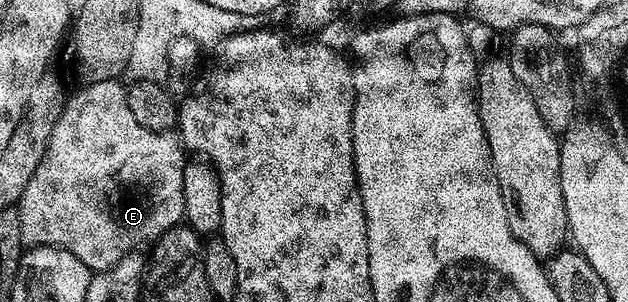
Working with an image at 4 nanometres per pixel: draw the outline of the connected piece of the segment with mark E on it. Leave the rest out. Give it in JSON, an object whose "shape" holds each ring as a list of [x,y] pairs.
{"shape":[[[117,79],[98,80],[81,85],[80,91],[71,99],[64,103],[64,109],[58,116],[58,124],[54,124],[54,132],[50,136],[50,144],[46,148],[46,156],[42,156],[42,164],[38,164],[38,169],[34,171],[34,176],[30,176],[30,184],[26,184],[26,192],[22,192],[18,203],[18,209],[22,216],[22,240],[25,247],[34,246],[57,246],[60,250],[68,250],[82,264],[88,266],[89,271],[99,272],[111,270],[120,260],[128,254],[137,253],[141,248],[155,243],[161,234],[165,234],[170,227],[181,225],[184,216],[184,197],[182,196],[182,176],[186,165],[185,147],[175,133],[165,132],[159,134],[150,128],[142,128],[138,120],[130,113],[130,108],[126,104],[127,89],[117,82]]]}

